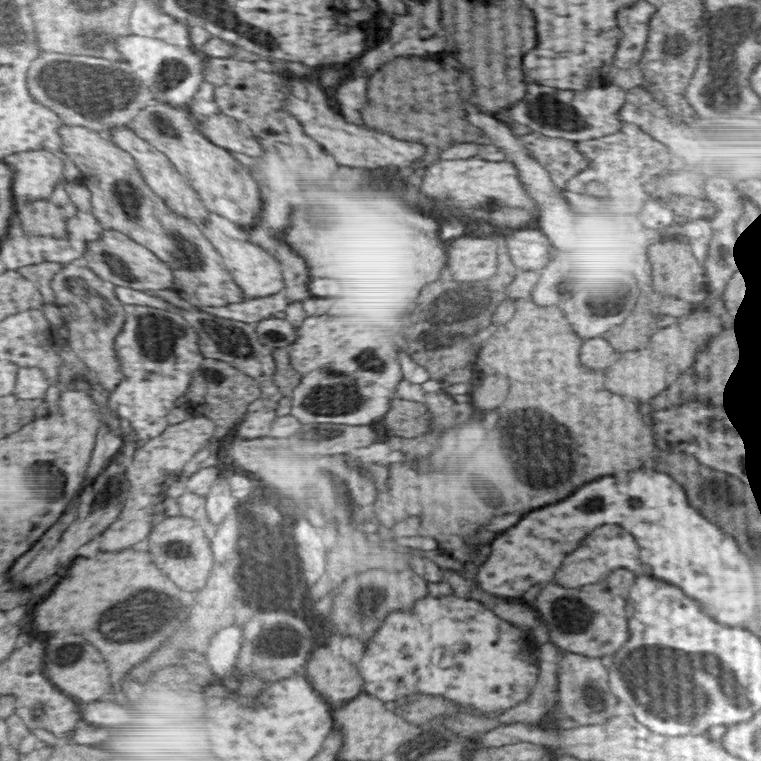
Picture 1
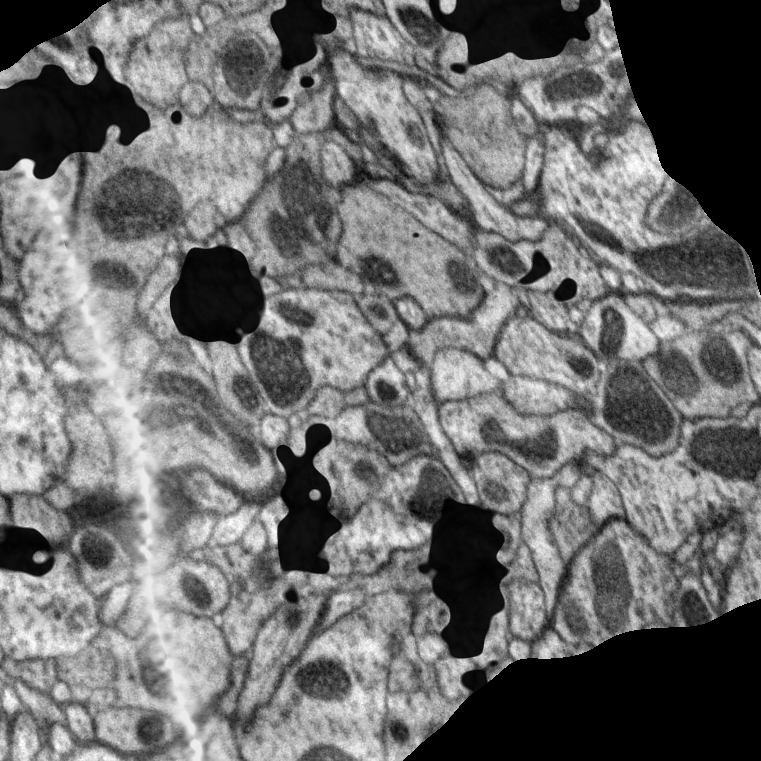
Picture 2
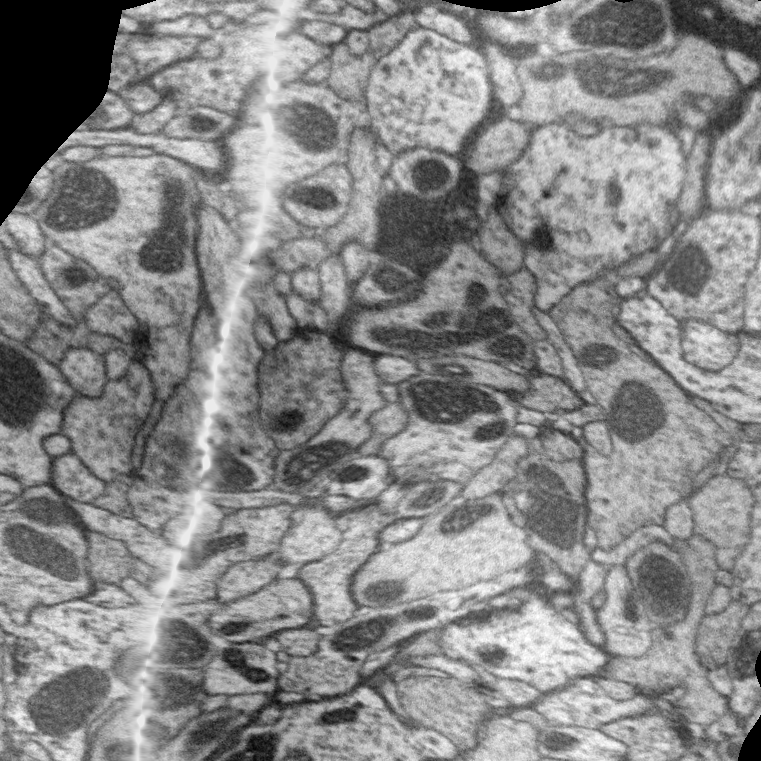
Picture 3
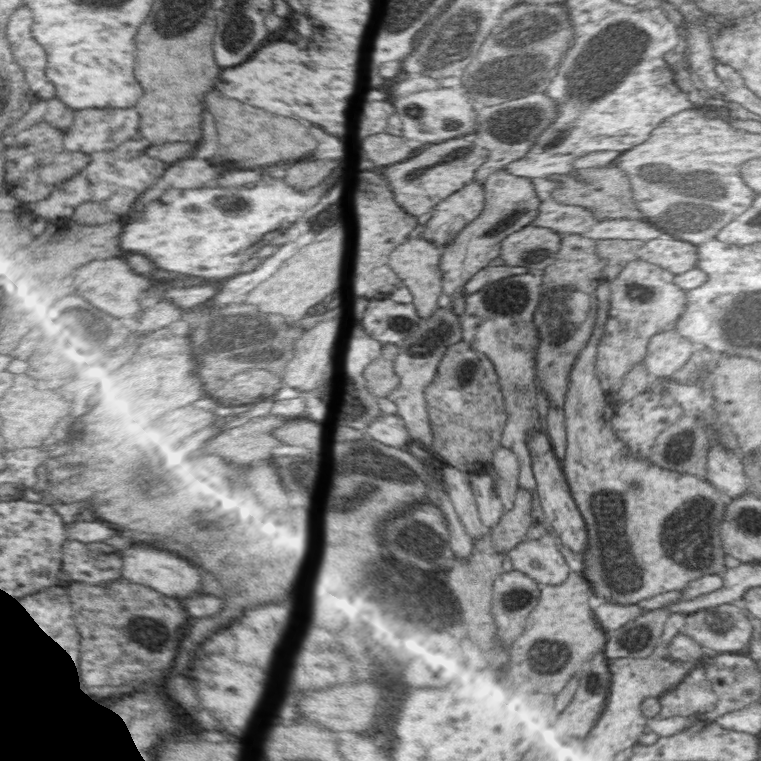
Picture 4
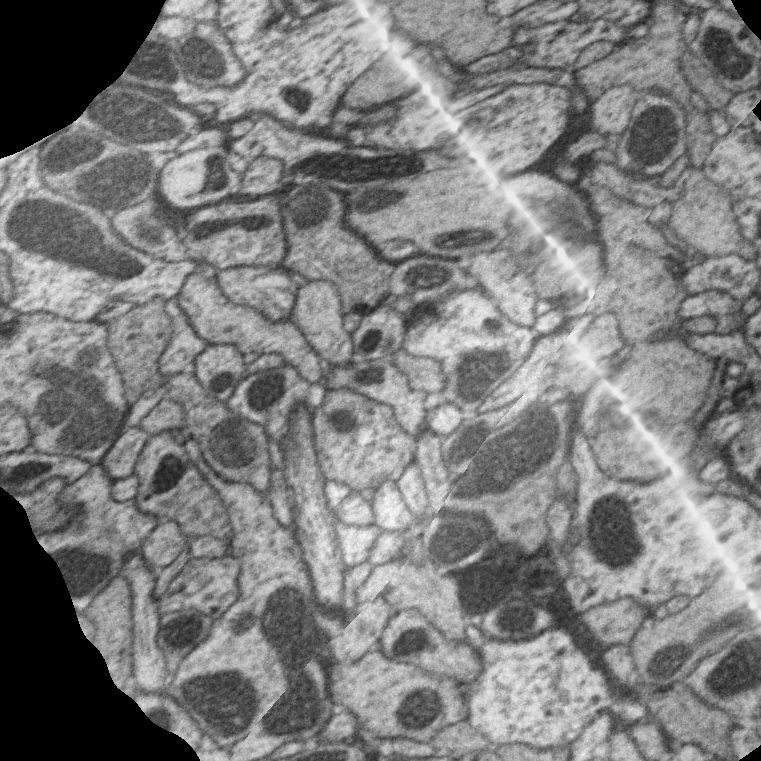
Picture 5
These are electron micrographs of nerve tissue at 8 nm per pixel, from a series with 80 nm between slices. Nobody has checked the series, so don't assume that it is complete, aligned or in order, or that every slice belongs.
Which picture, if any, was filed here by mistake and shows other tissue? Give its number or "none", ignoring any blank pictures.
none

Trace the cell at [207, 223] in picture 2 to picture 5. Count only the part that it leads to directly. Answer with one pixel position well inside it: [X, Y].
[599, 341]

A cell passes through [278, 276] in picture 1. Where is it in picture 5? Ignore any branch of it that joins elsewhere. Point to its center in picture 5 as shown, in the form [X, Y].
[317, 313]

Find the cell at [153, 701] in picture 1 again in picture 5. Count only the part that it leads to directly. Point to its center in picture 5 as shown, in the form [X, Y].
[459, 740]

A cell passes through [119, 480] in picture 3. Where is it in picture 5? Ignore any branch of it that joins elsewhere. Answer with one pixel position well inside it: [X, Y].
[168, 415]

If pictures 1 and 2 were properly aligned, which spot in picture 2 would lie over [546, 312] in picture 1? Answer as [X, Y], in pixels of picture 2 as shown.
[255, 130]

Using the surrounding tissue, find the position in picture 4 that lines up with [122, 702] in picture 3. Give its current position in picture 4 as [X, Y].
[554, 73]

